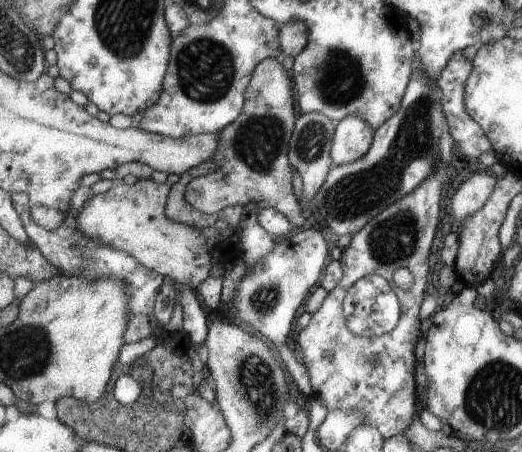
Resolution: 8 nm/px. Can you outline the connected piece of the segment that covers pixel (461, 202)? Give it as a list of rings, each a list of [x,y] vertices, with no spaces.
[[[479,172],[471,176],[469,180],[463,183],[463,186],[453,194],[453,218],[455,222],[451,224],[451,231],[457,233],[459,230],[459,224],[475,214],[477,210],[481,210],[481,206],[485,204],[485,200],[489,200],[491,192],[493,192],[493,186],[496,184],[496,176],[491,174],[485,174],[485,172]]]

